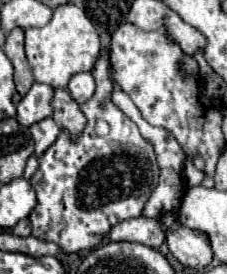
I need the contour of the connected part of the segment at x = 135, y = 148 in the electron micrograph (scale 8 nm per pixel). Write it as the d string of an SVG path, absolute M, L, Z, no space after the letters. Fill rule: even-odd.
M101 55L91 73L95 75L97 89L95 95L81 105L81 111L87 117L83 135L71 143L69 133L61 131L57 141L39 159L39 169L31 177L31 185L37 193L37 207L29 215L33 227L31 235L53 239L65 253L93 249L115 223L139 217L143 203L159 177L151 143L141 137L137 125L109 99L113 91L109 57ZM99 117L111 127L107 137L99 137L93 129Z

